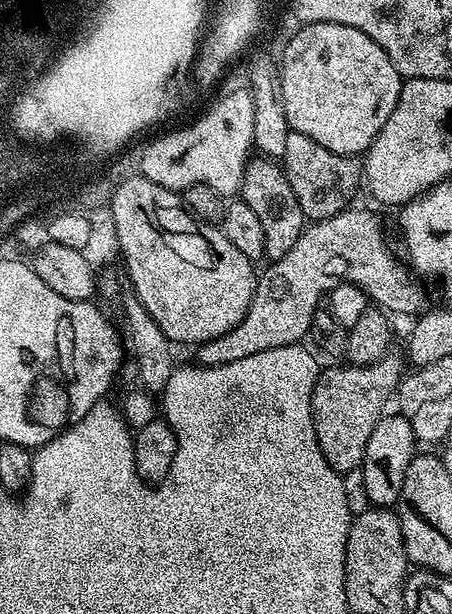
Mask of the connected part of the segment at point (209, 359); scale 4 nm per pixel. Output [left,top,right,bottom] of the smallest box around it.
[197,209,426,367]

